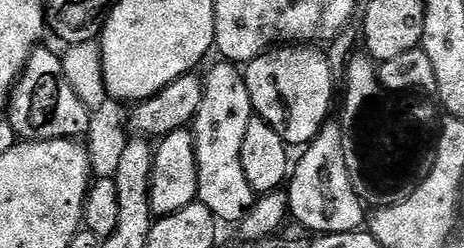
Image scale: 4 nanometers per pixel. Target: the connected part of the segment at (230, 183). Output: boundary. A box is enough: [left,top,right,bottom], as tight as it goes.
[191,60,255,224]

